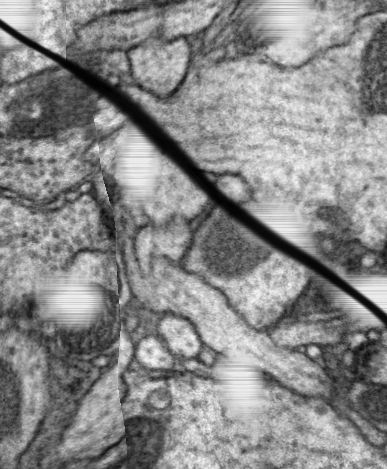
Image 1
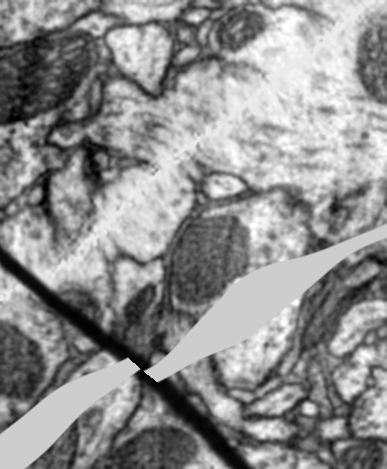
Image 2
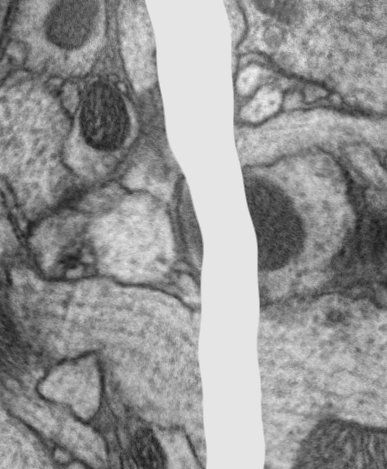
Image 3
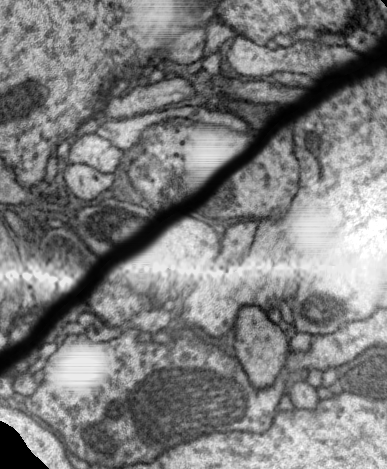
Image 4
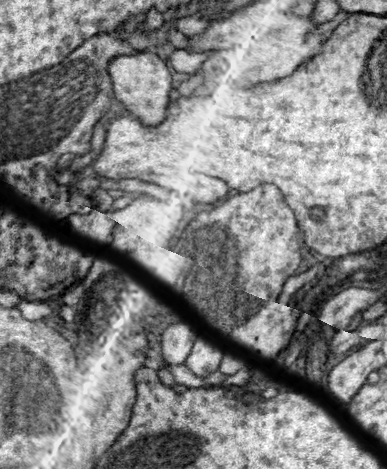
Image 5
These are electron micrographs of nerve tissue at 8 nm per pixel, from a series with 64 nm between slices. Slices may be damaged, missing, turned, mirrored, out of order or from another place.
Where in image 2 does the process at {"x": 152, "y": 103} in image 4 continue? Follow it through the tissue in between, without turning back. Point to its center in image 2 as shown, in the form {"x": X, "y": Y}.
{"x": 277, "y": 403}

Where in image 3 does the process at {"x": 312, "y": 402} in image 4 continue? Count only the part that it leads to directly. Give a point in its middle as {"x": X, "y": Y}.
{"x": 61, "y": 457}

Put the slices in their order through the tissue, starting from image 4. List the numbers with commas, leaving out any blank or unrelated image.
4, 5, 2, 3, 1

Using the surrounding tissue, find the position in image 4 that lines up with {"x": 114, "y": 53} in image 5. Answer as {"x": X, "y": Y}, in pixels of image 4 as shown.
{"x": 264, "y": 399}

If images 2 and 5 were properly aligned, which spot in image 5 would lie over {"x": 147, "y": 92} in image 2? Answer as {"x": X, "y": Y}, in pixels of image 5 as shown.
{"x": 149, "y": 119}

